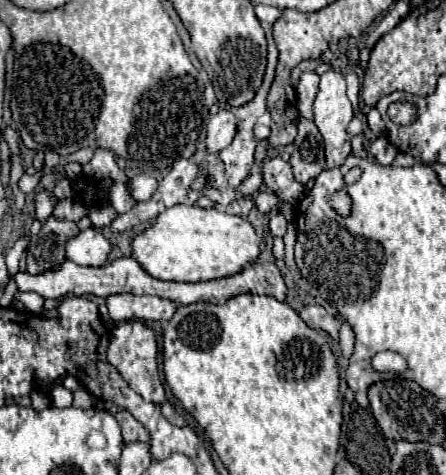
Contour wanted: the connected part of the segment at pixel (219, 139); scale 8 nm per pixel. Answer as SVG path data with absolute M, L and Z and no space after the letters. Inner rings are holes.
M221 109L217 115L213 115L207 125L207 137L205 137L207 153L219 153L227 145L231 145L235 131L237 131L237 119L233 113Z

